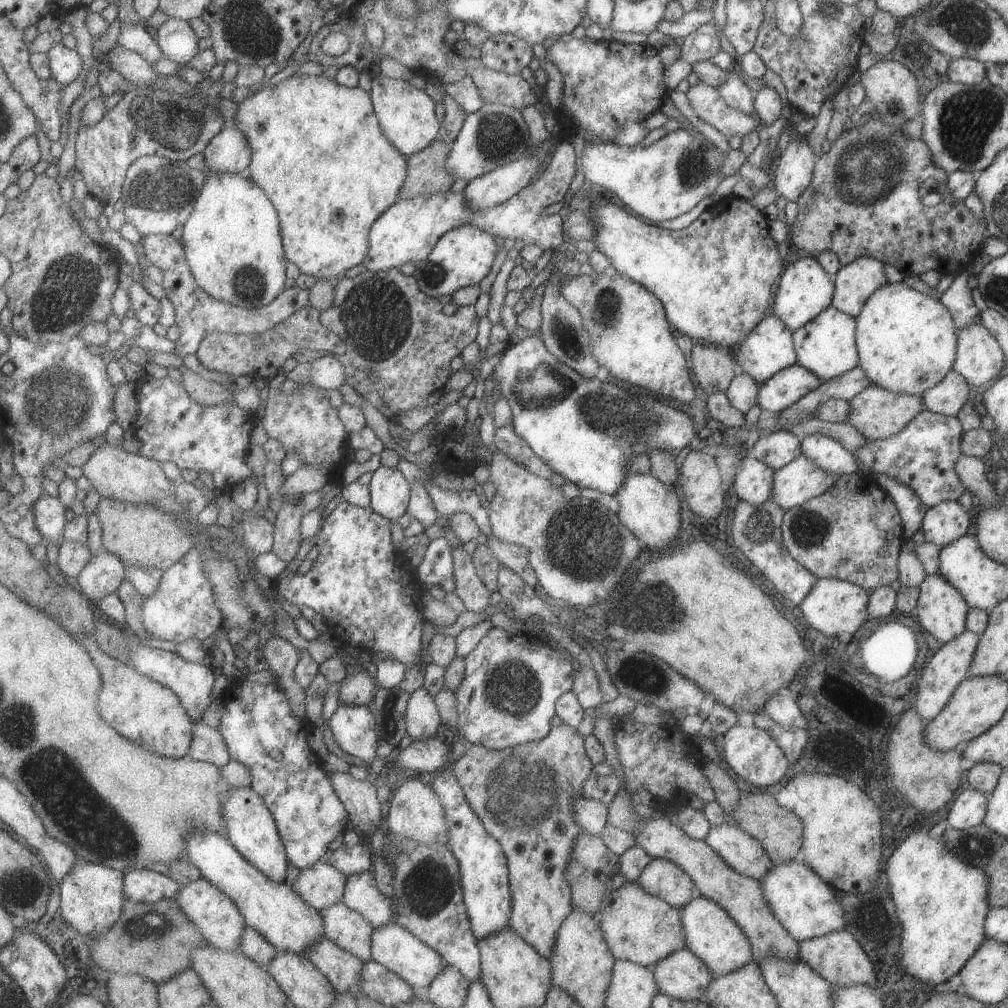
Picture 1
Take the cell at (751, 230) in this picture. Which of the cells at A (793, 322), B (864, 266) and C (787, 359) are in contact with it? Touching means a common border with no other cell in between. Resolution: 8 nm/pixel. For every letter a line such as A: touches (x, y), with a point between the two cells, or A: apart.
A: touches (771, 305)
B: apart
C: touches (750, 330)

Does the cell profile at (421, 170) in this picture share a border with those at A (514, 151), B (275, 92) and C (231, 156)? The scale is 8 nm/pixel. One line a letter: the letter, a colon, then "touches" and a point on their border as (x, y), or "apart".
A: touches (446, 166)
B: touches (405, 180)
C: apart

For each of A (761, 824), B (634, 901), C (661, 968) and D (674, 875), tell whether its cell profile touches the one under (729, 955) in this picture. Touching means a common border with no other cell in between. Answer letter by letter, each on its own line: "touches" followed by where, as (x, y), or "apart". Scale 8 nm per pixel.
A: apart
B: touches (681, 928)
C: touches (700, 961)
D: touches (688, 901)

